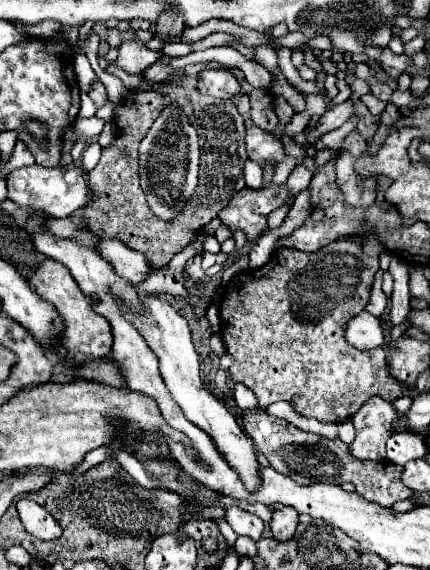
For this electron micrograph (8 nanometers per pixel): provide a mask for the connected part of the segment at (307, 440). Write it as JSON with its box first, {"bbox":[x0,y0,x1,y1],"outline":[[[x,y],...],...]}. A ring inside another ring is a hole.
{"bbox":[243,408,413,506],"outline":[[[263,408],[247,410],[243,416],[243,428],[245,428],[247,436],[255,442],[257,450],[265,454],[269,464],[277,472],[291,476],[299,484],[353,482],[357,488],[357,494],[361,494],[367,500],[373,500],[381,506],[393,506],[395,502],[407,500],[413,494],[413,490],[401,482],[403,466],[389,464],[389,460],[381,460],[381,462],[365,460],[365,462],[361,462],[349,454],[347,444],[343,444],[341,440],[323,440],[317,434],[303,432],[297,426],[289,424],[287,420],[267,414]]]}

